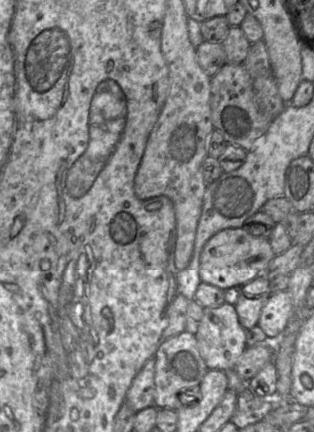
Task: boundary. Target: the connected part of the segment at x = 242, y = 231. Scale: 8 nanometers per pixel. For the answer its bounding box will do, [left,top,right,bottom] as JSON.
[199,227,274,290]

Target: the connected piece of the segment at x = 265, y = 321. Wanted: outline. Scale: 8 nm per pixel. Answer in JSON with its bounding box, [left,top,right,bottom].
[258,290,293,341]

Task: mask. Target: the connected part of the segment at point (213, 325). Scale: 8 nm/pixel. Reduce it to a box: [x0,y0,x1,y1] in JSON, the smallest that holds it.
[195,303,247,370]

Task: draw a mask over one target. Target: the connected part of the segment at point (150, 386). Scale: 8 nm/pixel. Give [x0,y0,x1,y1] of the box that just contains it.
[124,359,155,412]

